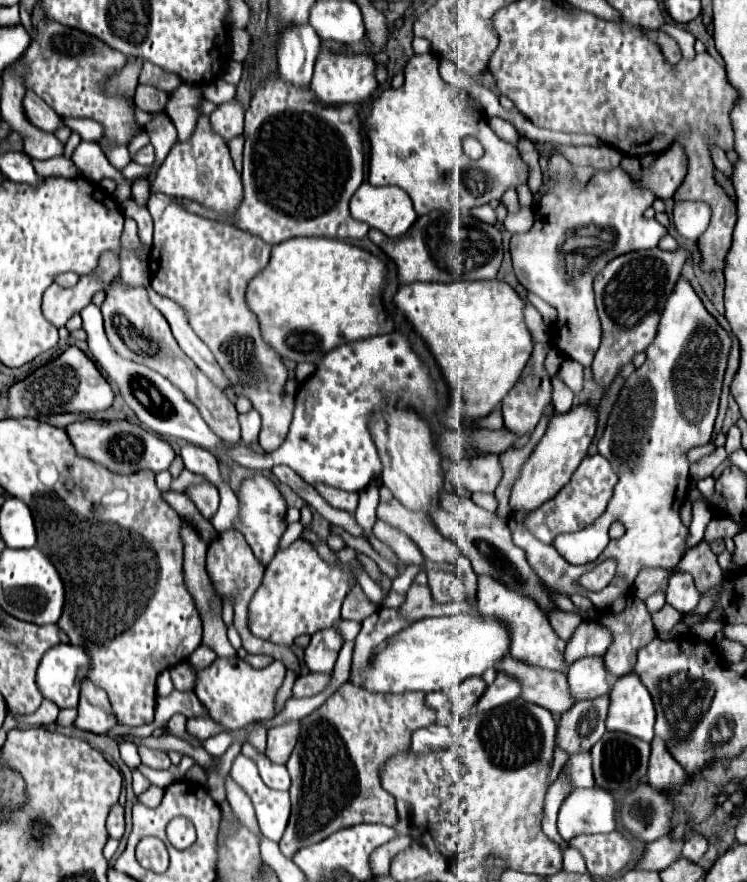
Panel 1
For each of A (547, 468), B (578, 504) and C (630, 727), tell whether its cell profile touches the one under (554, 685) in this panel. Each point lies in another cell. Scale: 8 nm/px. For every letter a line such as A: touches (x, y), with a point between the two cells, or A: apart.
A: apart
B: apart
C: apart

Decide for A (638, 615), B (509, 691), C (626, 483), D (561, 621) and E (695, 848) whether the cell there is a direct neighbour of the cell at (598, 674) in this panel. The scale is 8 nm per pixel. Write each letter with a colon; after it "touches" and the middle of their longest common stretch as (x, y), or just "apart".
A: touches (606, 668)
B: apart
C: apart
D: apart
E: apart

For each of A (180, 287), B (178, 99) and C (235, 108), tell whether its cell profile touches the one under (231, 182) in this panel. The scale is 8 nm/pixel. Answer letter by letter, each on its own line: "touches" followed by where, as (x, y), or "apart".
A: touches (164, 193)
B: touches (193, 131)
C: touches (216, 130)

